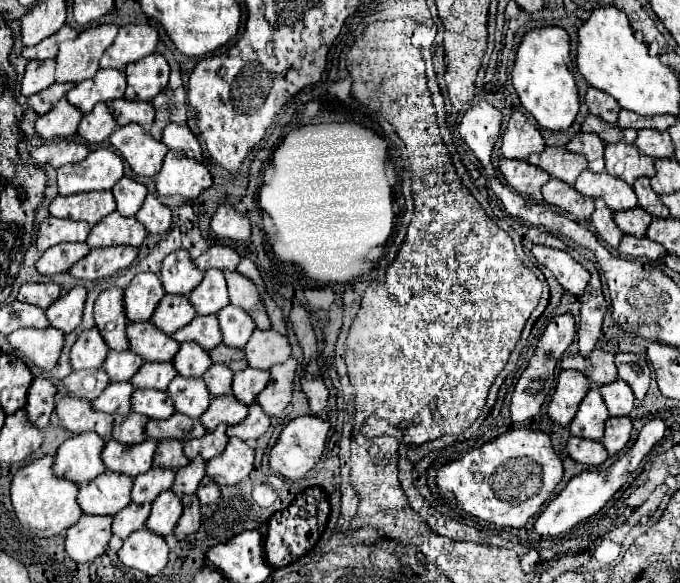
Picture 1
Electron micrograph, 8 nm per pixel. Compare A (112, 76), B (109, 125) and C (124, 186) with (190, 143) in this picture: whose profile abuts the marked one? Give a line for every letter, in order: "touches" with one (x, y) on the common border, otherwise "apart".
A: apart
B: apart
C: apart

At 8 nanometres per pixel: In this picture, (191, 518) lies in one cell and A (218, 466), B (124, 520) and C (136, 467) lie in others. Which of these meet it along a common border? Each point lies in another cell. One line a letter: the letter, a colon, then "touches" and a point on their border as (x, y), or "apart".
A: apart
B: apart
C: apart

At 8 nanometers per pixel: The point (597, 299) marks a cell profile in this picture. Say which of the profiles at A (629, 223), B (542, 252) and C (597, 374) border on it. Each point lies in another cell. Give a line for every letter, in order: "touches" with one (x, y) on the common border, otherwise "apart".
A: apart
B: touches (589, 280)
C: touches (584, 355)

